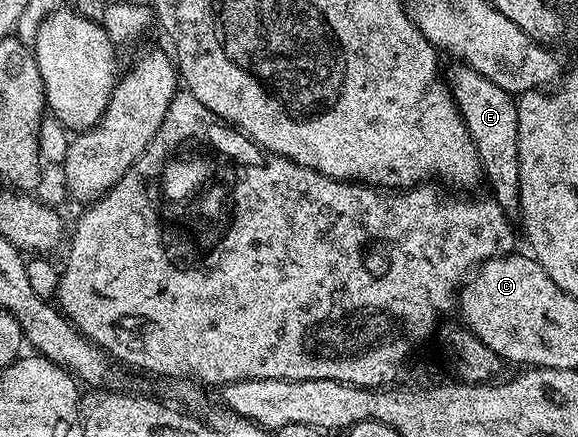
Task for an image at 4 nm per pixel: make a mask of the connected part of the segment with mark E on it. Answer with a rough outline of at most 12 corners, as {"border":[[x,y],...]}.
{"border":[[463,63],[446,82],[495,200],[519,200],[515,98]]}

